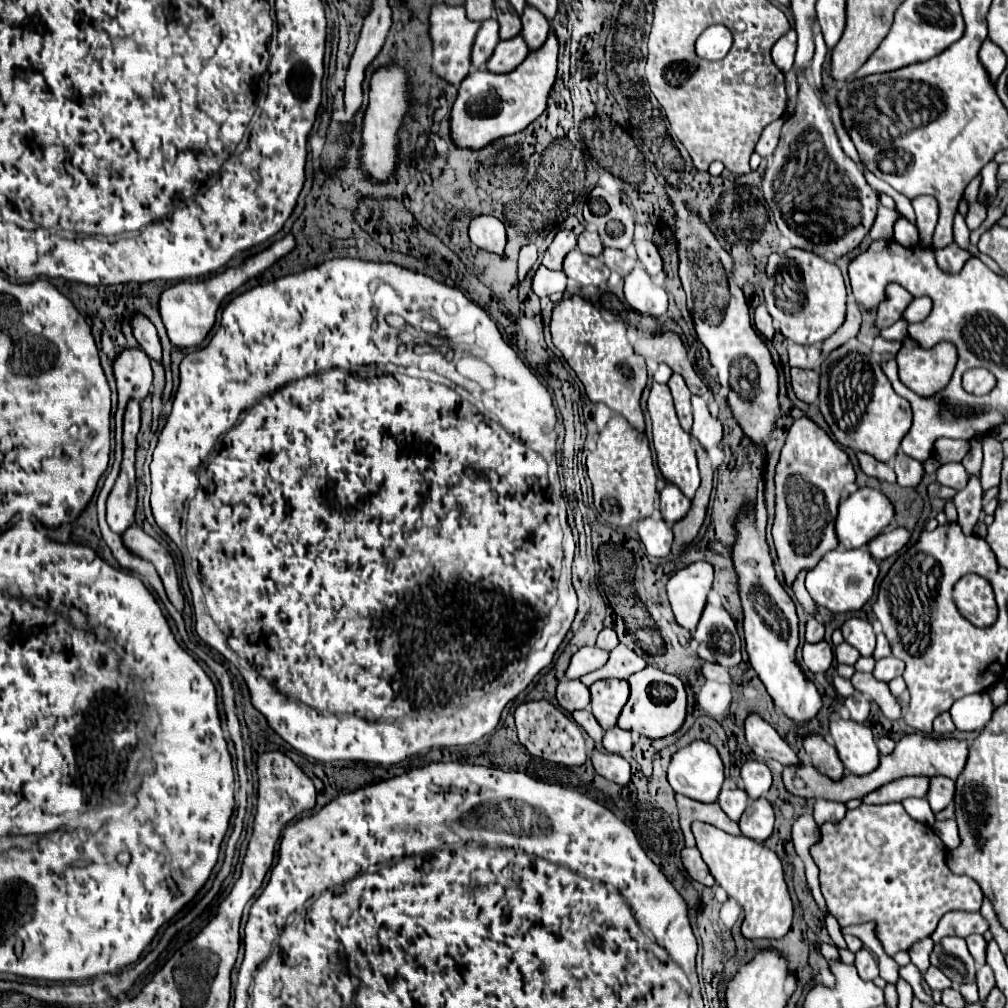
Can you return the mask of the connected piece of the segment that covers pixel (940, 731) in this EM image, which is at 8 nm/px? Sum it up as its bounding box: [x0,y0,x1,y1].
[934,712,956,736]

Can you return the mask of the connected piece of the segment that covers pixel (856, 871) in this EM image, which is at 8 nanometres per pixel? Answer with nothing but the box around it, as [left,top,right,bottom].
[810,804,984,956]

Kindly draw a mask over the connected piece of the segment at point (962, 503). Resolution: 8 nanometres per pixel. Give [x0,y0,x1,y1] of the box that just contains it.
[954,476,982,534]

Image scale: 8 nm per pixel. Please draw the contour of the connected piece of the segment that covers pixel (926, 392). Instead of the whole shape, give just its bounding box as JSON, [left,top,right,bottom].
[896,338,958,396]

